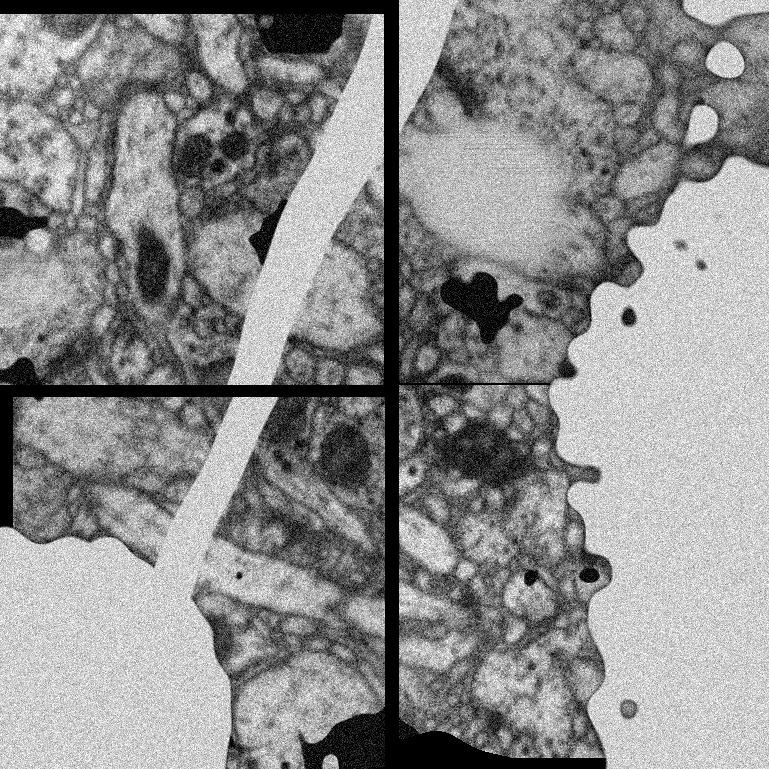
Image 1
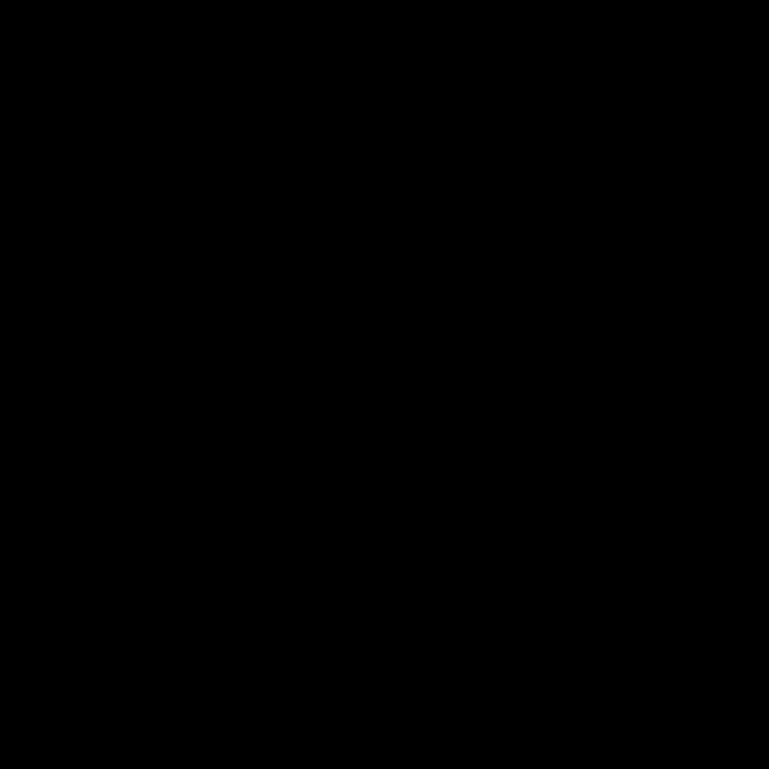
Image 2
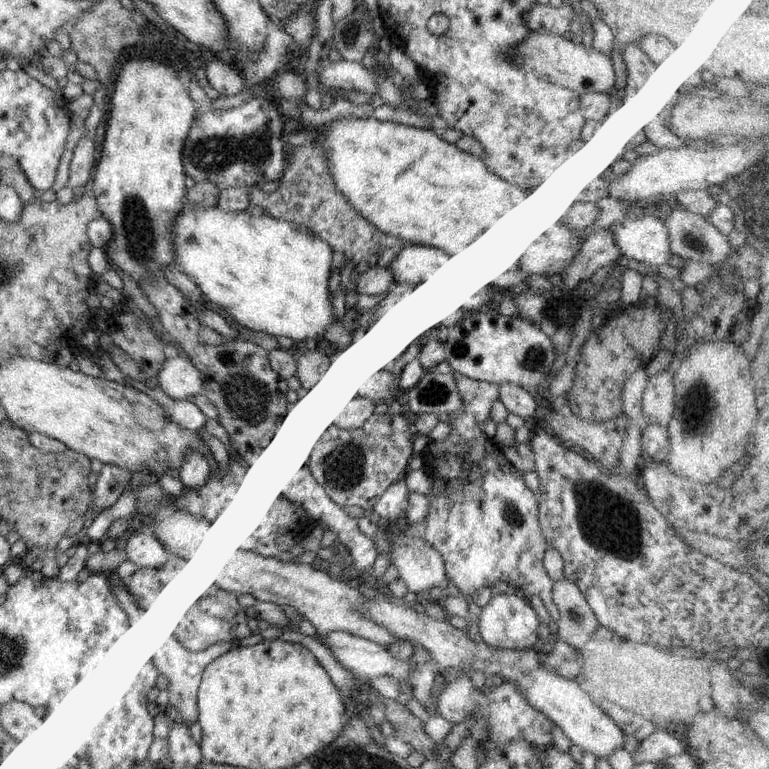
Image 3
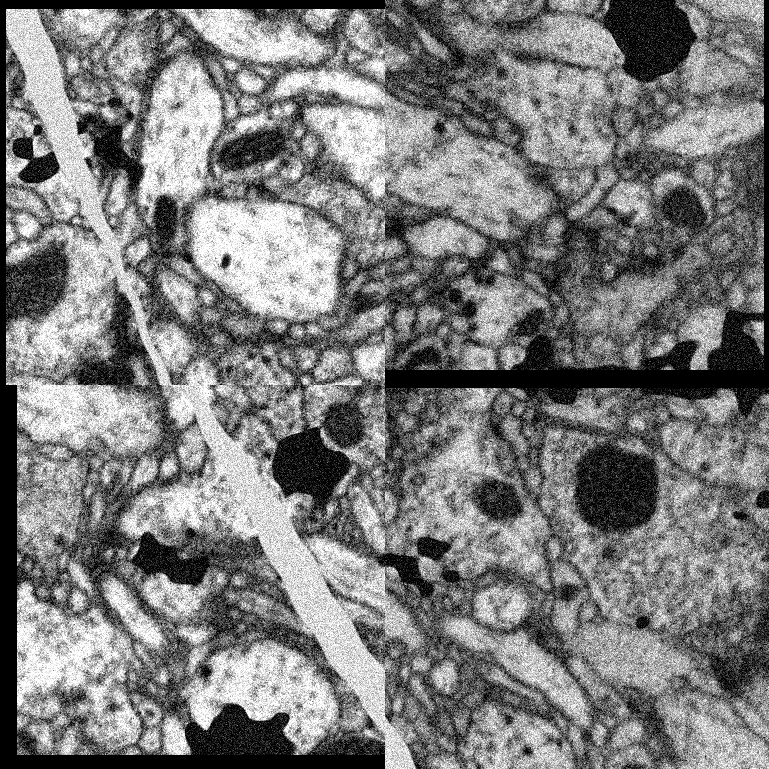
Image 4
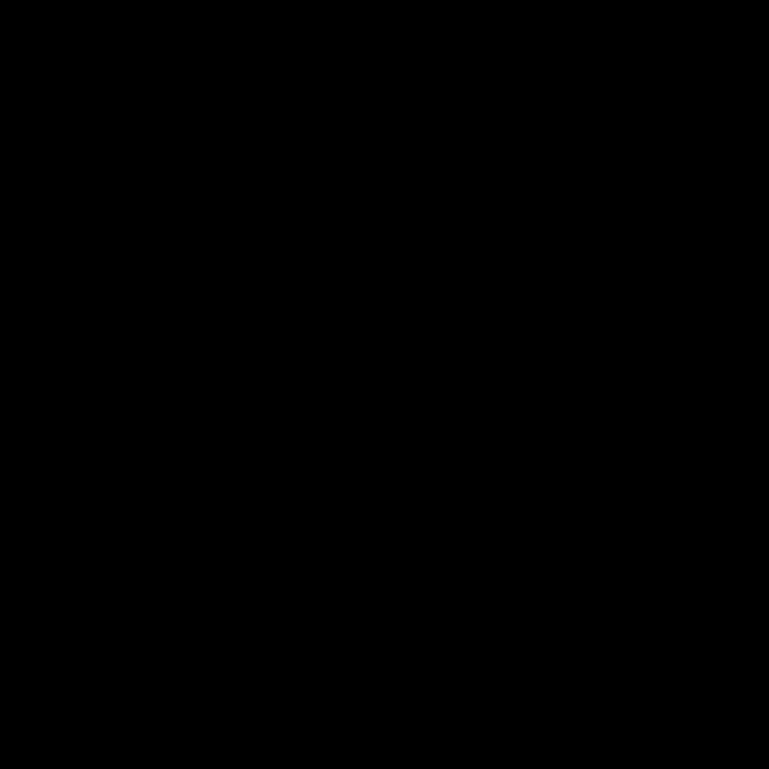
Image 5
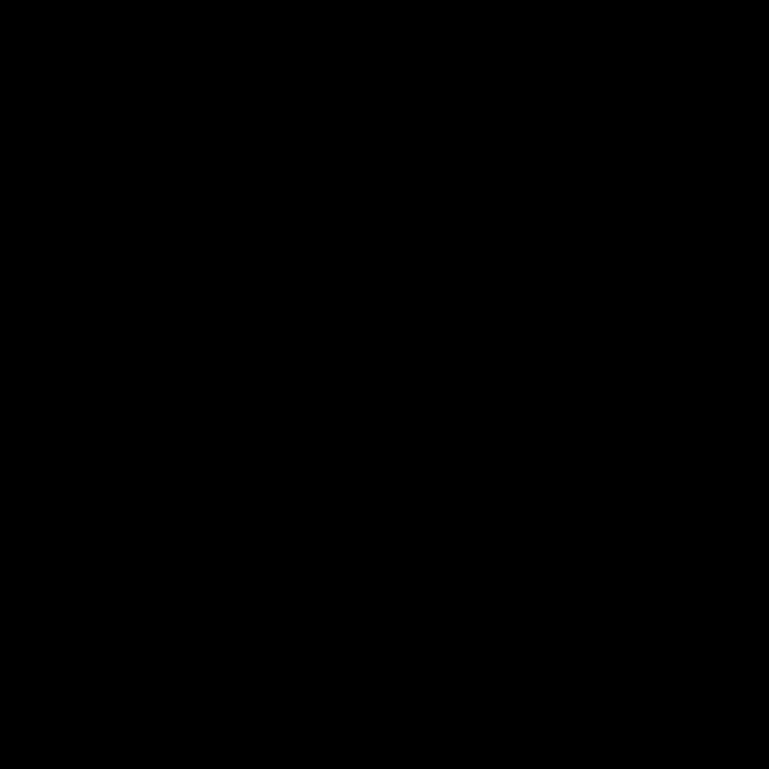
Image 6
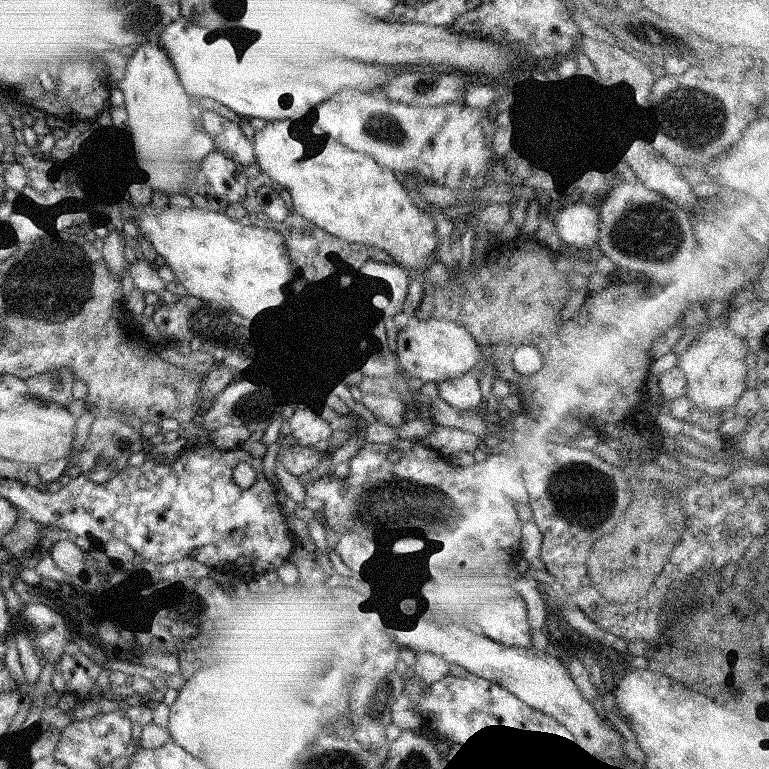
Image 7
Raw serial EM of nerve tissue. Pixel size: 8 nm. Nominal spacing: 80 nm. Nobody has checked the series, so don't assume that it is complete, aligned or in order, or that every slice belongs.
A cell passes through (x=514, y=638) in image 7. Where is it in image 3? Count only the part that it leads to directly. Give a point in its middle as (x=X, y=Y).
(x=506, y=621)

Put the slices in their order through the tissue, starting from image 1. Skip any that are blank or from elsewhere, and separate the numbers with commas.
1, 3, 4, 7

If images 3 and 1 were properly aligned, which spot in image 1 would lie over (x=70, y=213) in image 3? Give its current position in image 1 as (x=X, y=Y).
(x=90, y=238)

